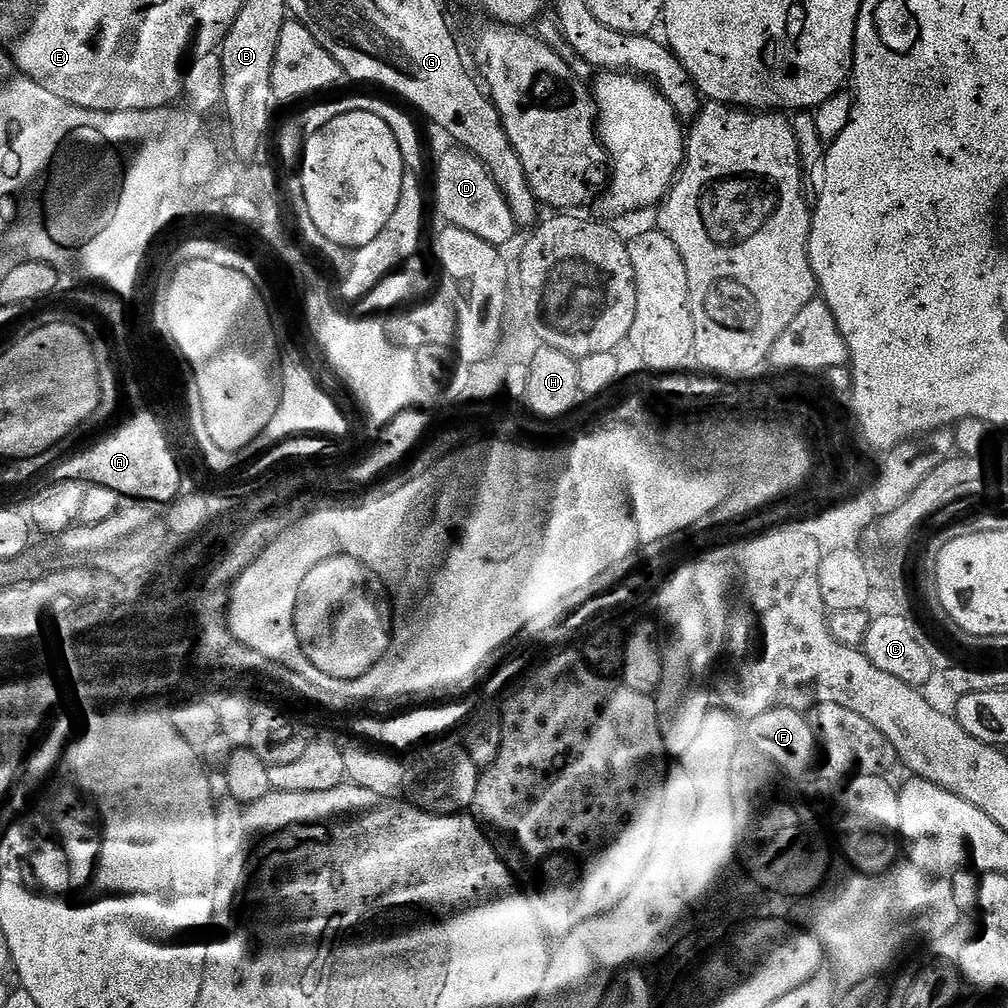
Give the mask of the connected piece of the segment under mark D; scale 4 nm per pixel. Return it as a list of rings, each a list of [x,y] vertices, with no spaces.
[[[448,152],[436,164],[436,208],[449,227],[466,230],[502,248],[518,233],[509,203],[486,166],[471,152]]]

